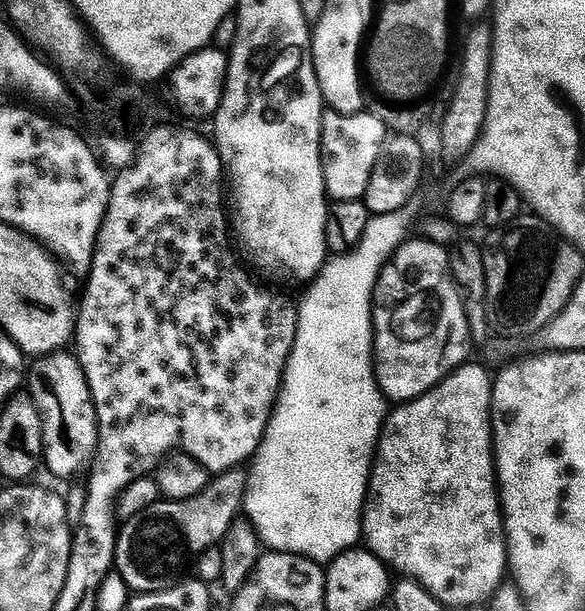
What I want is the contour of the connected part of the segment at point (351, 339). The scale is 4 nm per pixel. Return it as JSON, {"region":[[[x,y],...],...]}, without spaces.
{"region":[[[400,213],[370,217],[367,232],[363,232],[363,240],[359,240],[359,244],[348,254],[330,257],[306,289],[310,290],[306,292],[305,299],[299,302],[295,344],[289,354],[289,362],[285,366],[285,377],[281,379],[281,392],[277,395],[277,405],[274,406],[273,414],[269,417],[269,427],[261,438],[261,447],[253,455],[251,465],[248,467],[249,483],[243,507],[244,517],[249,517],[250,524],[254,526],[250,527],[270,551],[300,554],[302,558],[311,558],[318,564],[325,564],[344,550],[354,549],[362,541],[361,516],[365,508],[365,493],[369,490],[369,472],[377,453],[377,441],[381,439],[381,430],[385,427],[387,417],[387,409],[385,410],[387,399],[377,387],[377,375],[373,373],[373,290],[377,286],[378,278],[382,277],[389,259],[401,247],[401,243],[406,241],[405,222],[401,218],[403,217]]]}

